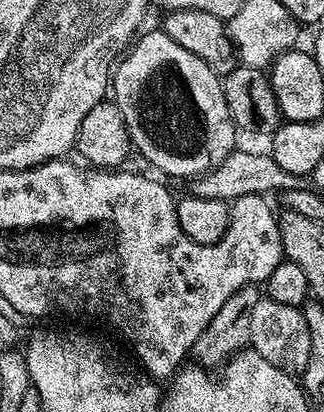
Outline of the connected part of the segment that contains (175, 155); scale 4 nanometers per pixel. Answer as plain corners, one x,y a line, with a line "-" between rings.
162,30
146,32
123,53
111,73
110,92
114,103
126,122
133,149
137,153
140,151
158,171
168,176
201,176
203,172
216,168
218,162
226,159
237,147
238,129
226,106
221,77
210,70
202,58
190,54
190,50
182,50
182,46

